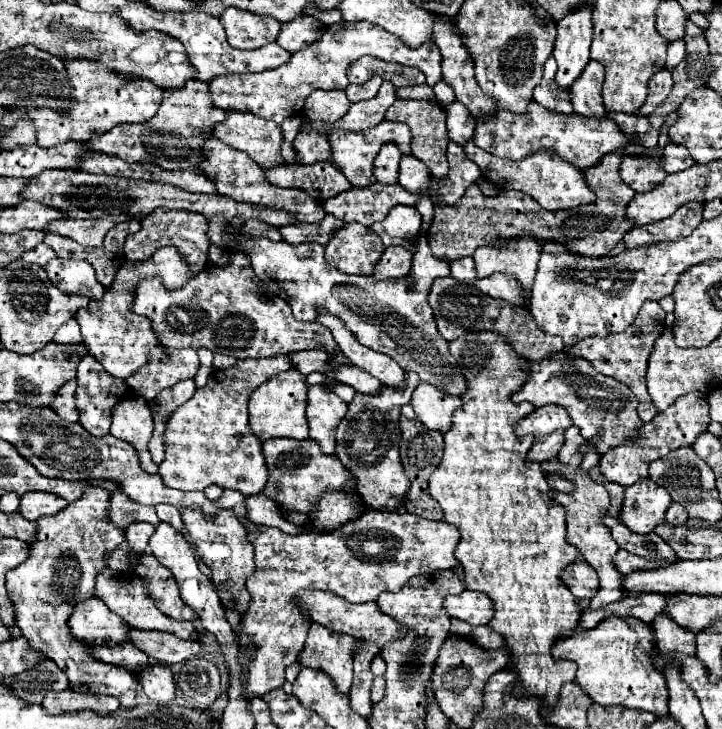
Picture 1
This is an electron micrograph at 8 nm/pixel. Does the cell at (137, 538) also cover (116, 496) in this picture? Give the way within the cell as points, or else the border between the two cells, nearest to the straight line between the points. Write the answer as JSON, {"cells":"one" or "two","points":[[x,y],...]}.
{"cells":"two","points":[[125,530],[126,528],[128,528],[129,525],[131,525],[131,523],[136,522],[147,522],[148,524],[153,524],[154,526],[156,526]]}

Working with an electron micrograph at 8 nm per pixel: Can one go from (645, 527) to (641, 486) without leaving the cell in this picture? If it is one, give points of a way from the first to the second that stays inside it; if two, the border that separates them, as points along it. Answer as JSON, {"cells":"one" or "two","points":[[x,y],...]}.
{"cells":"one","points":[[644,508]]}

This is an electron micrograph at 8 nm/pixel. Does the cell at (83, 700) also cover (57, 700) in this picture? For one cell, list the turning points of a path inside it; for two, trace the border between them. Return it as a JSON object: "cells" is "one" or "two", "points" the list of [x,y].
{"cells":"one","points":[[70,704]]}

